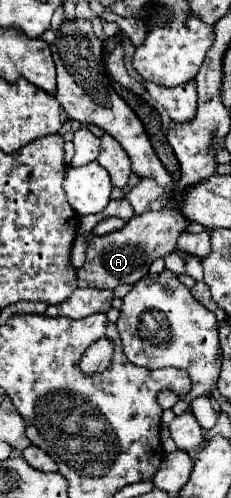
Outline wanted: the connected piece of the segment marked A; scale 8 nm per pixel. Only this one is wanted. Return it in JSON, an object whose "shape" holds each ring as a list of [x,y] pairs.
{"shape":[[[167,200],[159,212],[143,212],[133,216],[121,230],[93,236],[87,244],[85,264],[77,270],[77,286],[79,288],[117,288],[119,284],[135,284],[149,272],[149,260],[157,260],[175,250],[177,238],[191,224],[177,206]]]}

